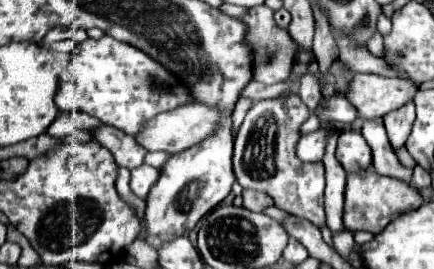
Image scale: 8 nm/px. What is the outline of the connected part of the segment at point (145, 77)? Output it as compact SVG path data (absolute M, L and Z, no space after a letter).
M104 34L100 40L88 38L76 46L72 62L58 78L54 102L60 110L94 116L100 122L134 136L150 116L190 104L192 98L190 92L186 92L186 88L162 68L162 64L146 56L142 50Z

